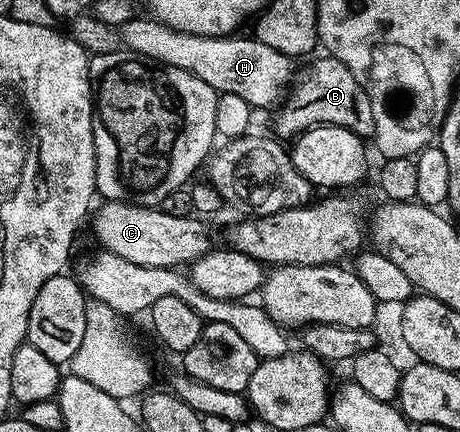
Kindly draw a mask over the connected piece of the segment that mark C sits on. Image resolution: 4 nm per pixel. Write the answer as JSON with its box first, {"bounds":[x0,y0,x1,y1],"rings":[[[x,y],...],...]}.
{"bounds":[95,199,213,268],"rings":[[[112,199],[104,202],[100,209],[98,208],[95,212],[97,211],[96,236],[100,239],[99,247],[103,251],[118,254],[118,258],[126,258],[126,262],[159,268],[188,266],[192,261],[205,256],[213,247],[203,219],[193,218],[191,215],[171,216],[161,212],[156,206],[140,207],[137,204]]]}

